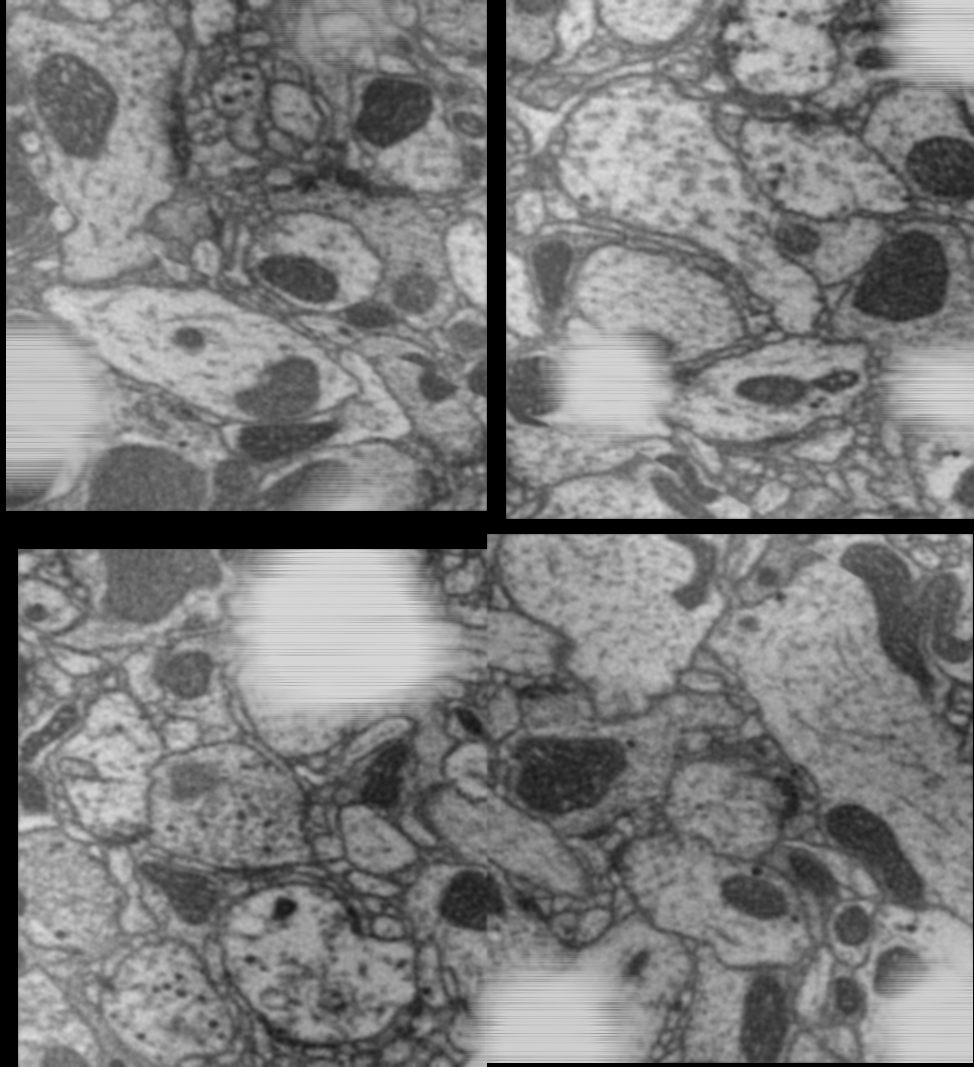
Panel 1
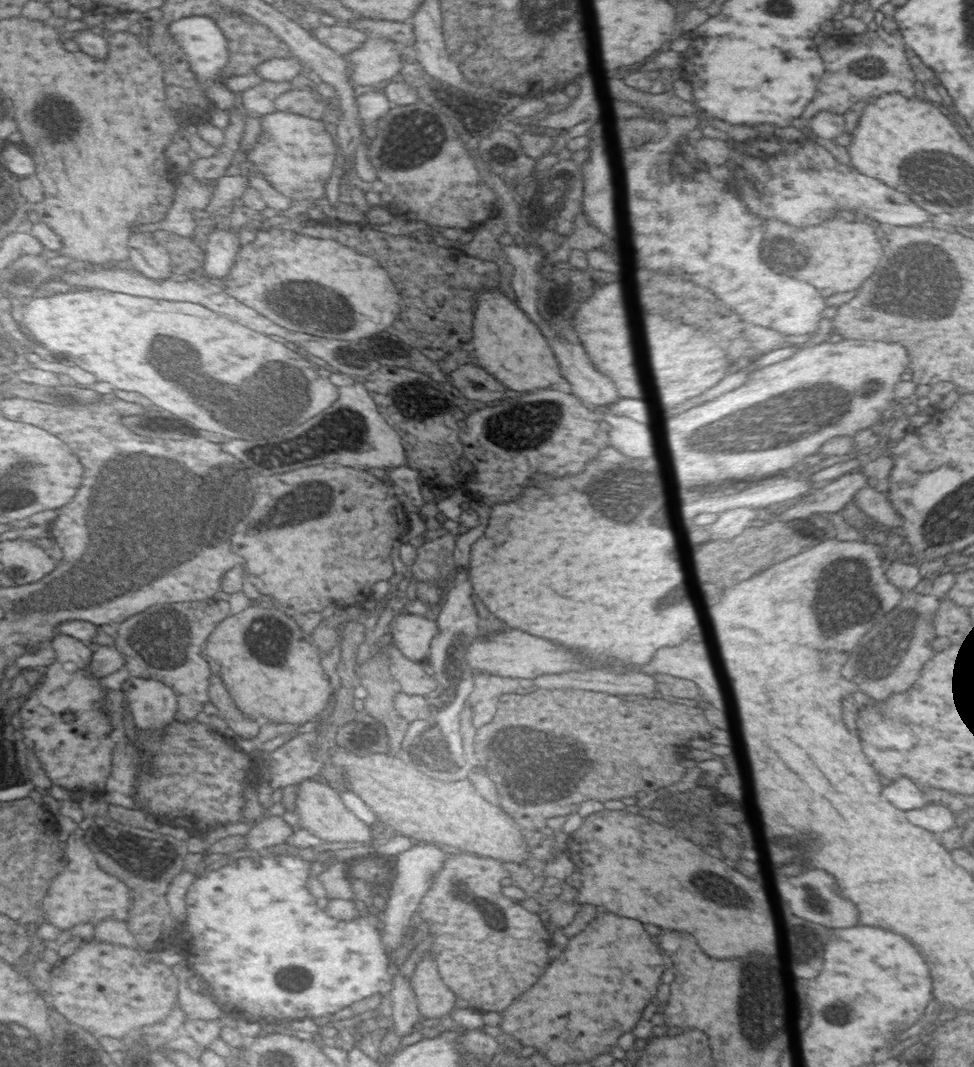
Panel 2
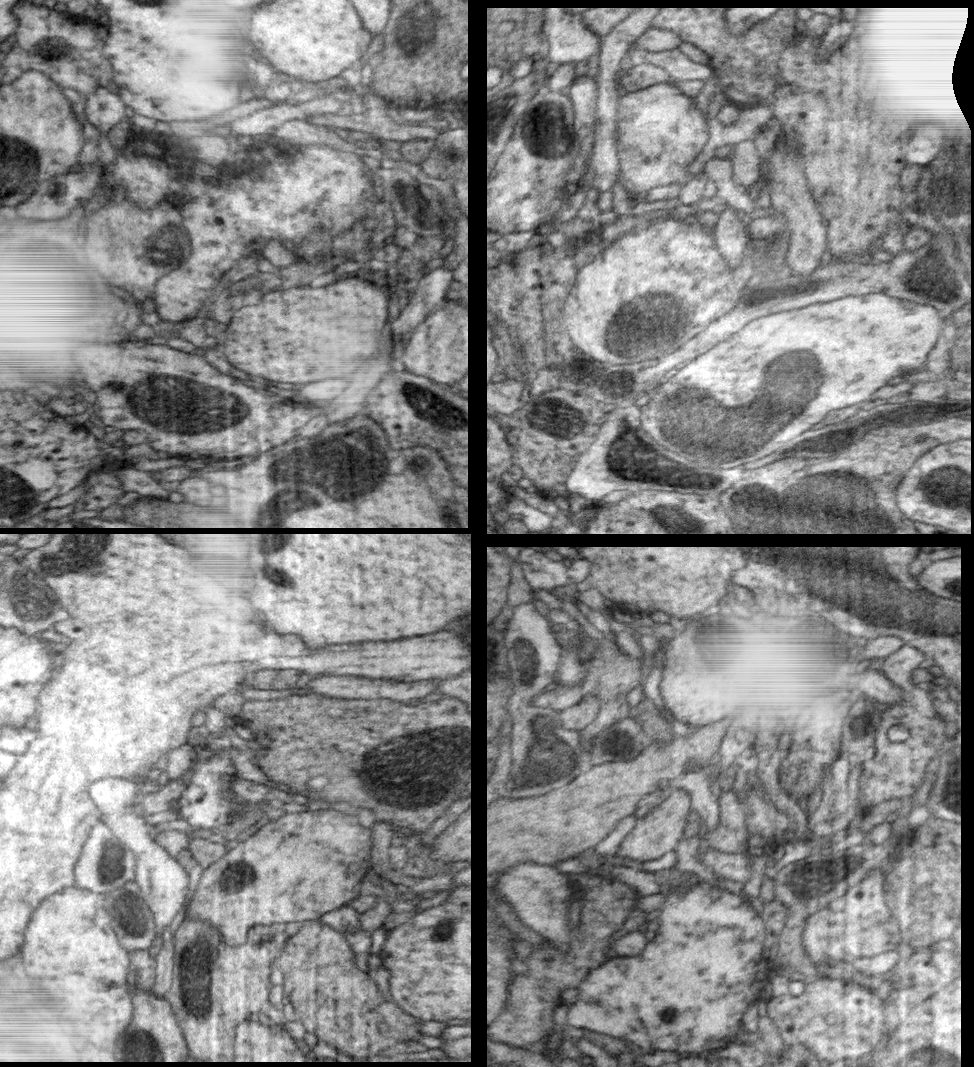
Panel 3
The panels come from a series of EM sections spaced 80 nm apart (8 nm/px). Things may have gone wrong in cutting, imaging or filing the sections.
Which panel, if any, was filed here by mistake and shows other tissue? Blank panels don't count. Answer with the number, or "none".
none

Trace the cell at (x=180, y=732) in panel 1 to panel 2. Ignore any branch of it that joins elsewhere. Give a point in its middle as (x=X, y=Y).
(x=153, y=704)

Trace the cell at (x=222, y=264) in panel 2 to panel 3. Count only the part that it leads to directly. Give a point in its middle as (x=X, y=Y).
(x=730, y=237)

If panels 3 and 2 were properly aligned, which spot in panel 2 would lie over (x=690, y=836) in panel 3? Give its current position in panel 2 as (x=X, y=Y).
(x=284, y=815)

